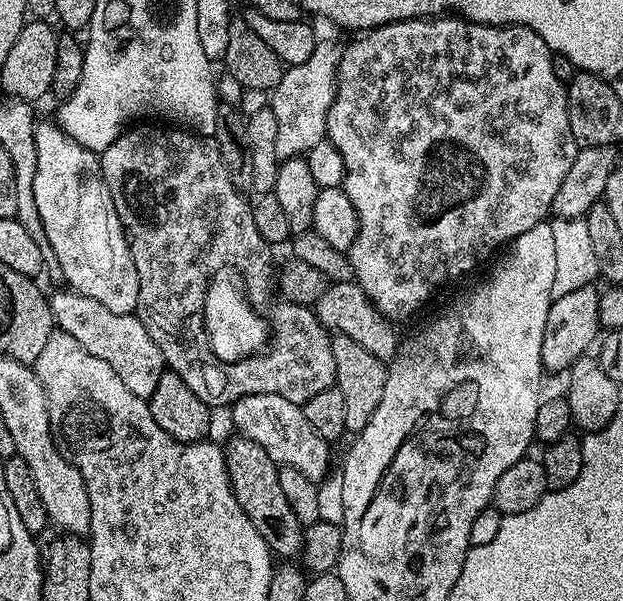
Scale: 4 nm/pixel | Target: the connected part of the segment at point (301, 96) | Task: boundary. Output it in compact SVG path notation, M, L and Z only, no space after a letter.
M318 42L315 53L311 53L311 57L307 57L307 61L303 61L303 65L295 65L289 67L282 74L279 85L273 88L271 92L271 106L275 113L276 140L275 153L278 160L296 159L304 157L311 145L319 145L319 141L326 138L325 125L327 123L327 113L333 104L333 98L337 92L337 66L341 60L342 48L336 47L333 43Z

